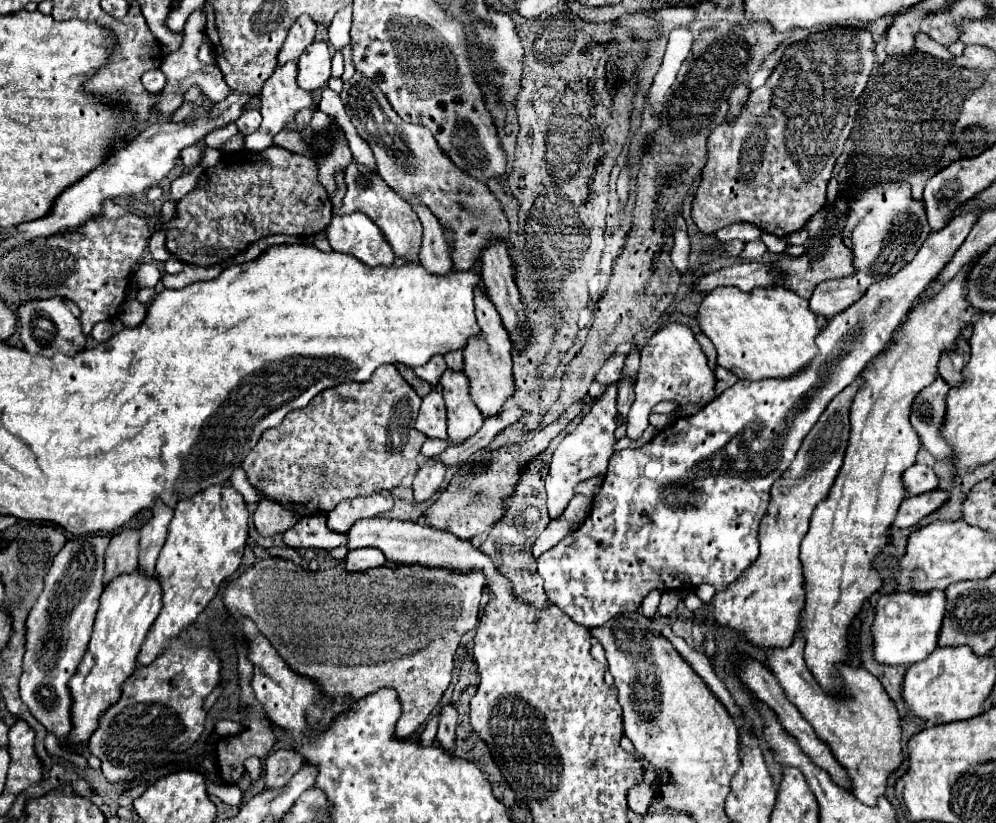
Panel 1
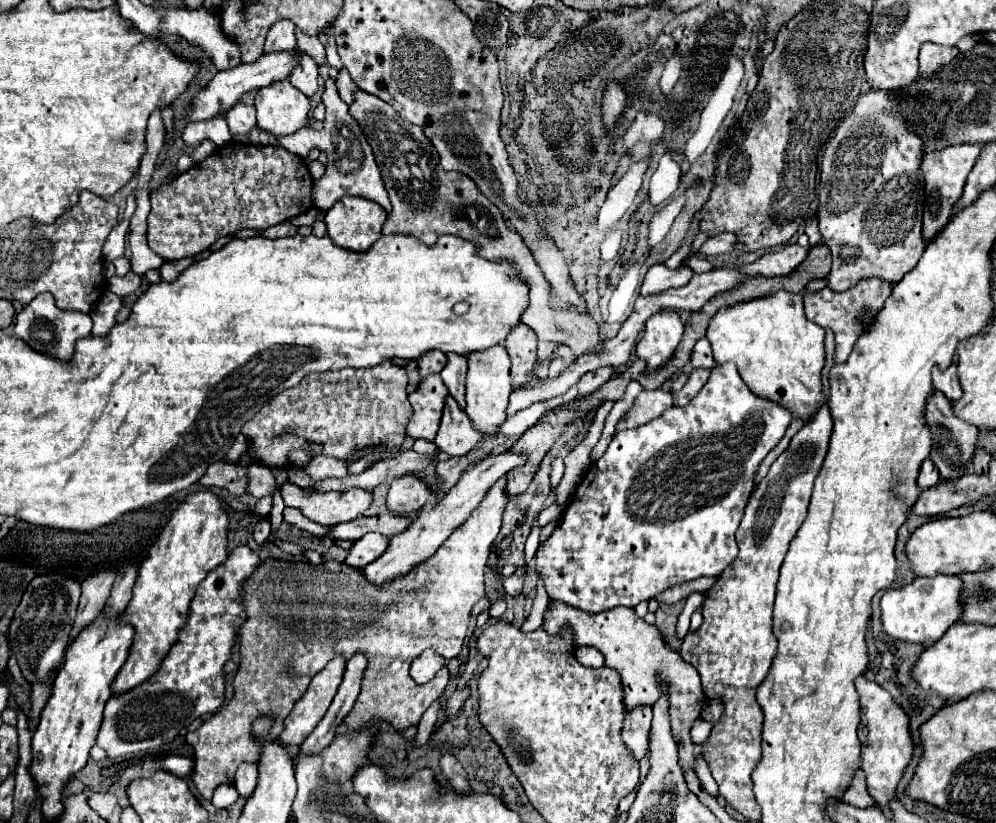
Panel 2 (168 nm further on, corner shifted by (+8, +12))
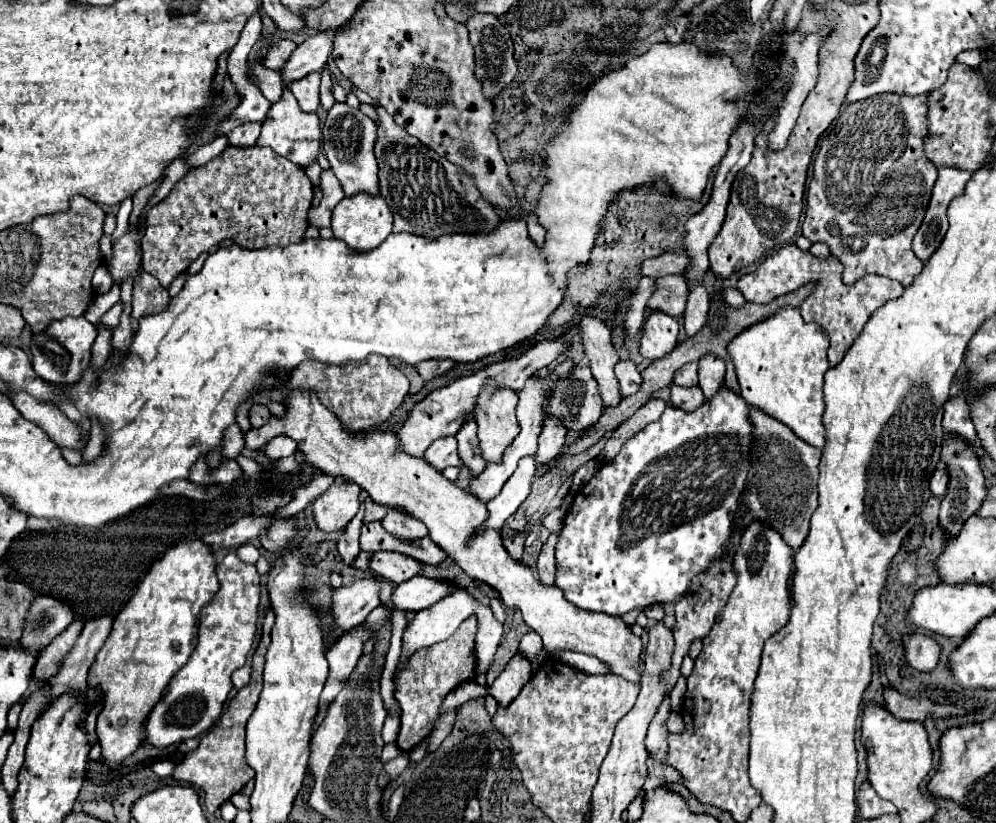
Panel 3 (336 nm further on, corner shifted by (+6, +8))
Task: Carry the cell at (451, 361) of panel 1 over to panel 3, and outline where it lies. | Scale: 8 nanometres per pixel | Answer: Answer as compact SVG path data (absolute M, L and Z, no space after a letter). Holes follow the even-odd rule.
M468 416L464 420L456 438L458 438L458 452L462 456L462 462L472 470L472 476L478 476L486 468L486 460L480 454L478 424L476 424L474 416Z

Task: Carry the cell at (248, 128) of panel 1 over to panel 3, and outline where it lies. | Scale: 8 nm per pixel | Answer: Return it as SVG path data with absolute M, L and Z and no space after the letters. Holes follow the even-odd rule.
M248 122L248 124L240 124L236 128L234 134L228 136L232 146L254 146L256 138L260 132L260 122Z

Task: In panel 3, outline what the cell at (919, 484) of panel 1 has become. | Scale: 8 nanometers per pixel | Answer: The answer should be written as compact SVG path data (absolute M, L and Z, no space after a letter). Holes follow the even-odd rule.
M936 468L932 478L930 478L930 490L934 496L944 496L946 494L946 484L948 484L948 474L944 468Z

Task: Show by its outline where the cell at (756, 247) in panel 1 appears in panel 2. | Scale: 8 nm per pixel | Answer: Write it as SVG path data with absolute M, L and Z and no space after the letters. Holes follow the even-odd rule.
M724 232L724 234L718 234L714 238L708 238L700 248L698 248L698 254L702 256L714 256L714 254L722 254L722 252L730 252L736 244L736 236L732 232Z

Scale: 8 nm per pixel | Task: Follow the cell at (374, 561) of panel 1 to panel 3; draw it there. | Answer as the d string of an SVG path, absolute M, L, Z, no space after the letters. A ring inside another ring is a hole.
M374 552L368 568L372 574L386 578L392 584L400 584L402 580L420 574L420 562L400 552Z

